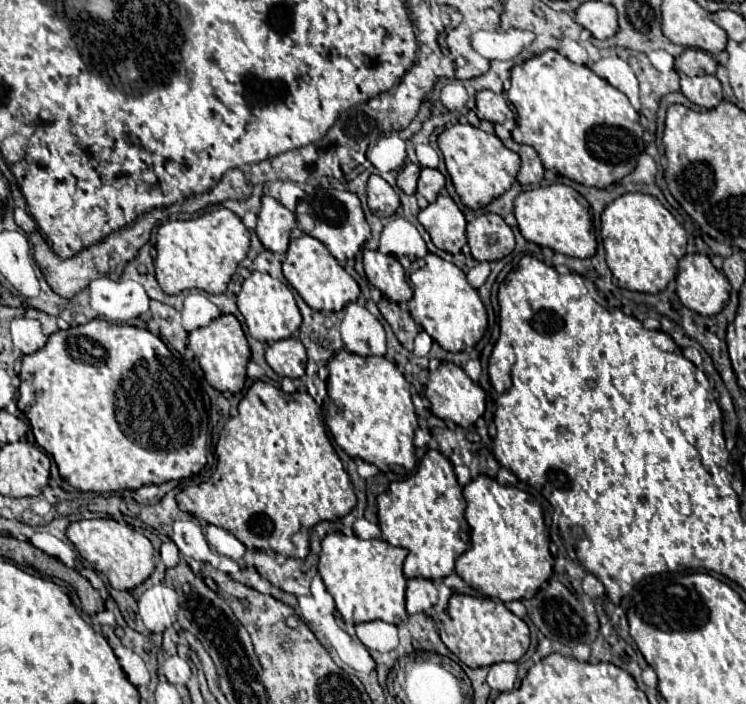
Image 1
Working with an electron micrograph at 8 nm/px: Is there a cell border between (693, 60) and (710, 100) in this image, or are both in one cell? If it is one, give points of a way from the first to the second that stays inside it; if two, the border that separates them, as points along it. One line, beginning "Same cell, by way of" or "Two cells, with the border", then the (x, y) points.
Two cells, with the border (679, 74), (684, 73), (684, 75), (688, 75), (688, 77), (704, 76), (705, 74), (715, 75)

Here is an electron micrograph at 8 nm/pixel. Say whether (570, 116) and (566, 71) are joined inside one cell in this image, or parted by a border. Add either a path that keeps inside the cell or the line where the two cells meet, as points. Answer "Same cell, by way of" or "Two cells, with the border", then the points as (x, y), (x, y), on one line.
Same cell, by way of (560, 101)

